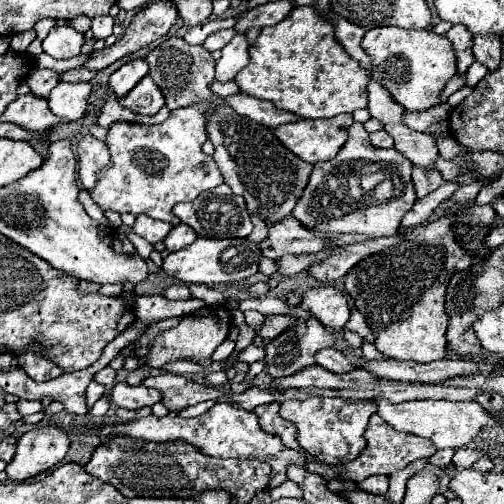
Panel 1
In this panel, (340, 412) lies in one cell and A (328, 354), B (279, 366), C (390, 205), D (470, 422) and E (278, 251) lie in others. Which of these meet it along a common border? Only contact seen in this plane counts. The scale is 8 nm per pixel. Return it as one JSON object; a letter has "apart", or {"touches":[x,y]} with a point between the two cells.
{"A":"apart","B":"apart","C":"apart","D":{"touches":[376,405]},"E":"apart"}

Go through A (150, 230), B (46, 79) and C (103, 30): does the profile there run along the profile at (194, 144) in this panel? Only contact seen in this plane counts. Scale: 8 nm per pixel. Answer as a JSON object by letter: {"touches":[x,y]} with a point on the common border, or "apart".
{"A":{"touches":[154,218]},"B":"apart","C":"apart"}

